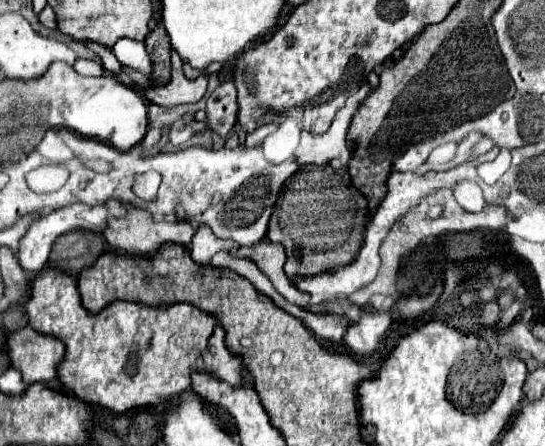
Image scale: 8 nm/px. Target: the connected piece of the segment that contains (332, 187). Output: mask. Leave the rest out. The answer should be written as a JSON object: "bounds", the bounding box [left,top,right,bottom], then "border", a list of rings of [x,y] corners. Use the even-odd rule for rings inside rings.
{"bounds":[267,165,367,281],"border":[[[317,165],[299,169],[285,183],[285,191],[269,219],[267,237],[285,245],[285,273],[295,281],[351,263],[361,249],[365,223],[367,199],[351,185],[349,173],[331,165]]]}

